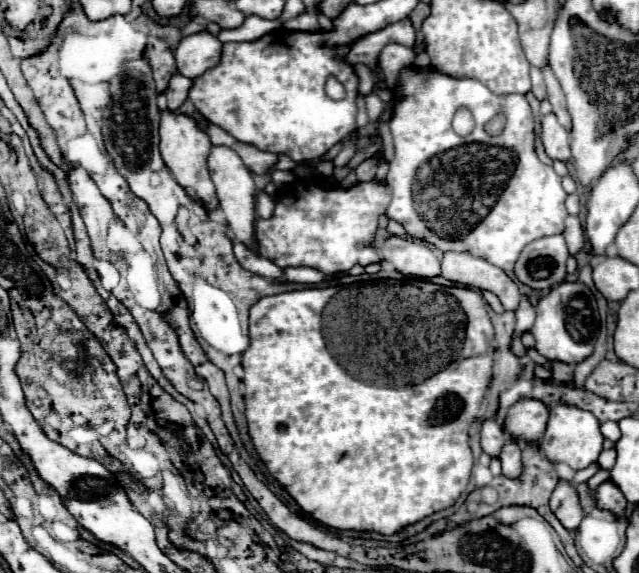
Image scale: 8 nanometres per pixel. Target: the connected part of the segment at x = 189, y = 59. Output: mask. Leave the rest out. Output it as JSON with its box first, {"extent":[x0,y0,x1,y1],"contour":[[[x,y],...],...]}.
{"extent":[177,33,223,79],"contour":[[[195,33],[185,39],[181,39],[177,47],[177,69],[181,75],[197,79],[203,75],[207,69],[219,65],[223,53],[223,43],[207,33]]]}

